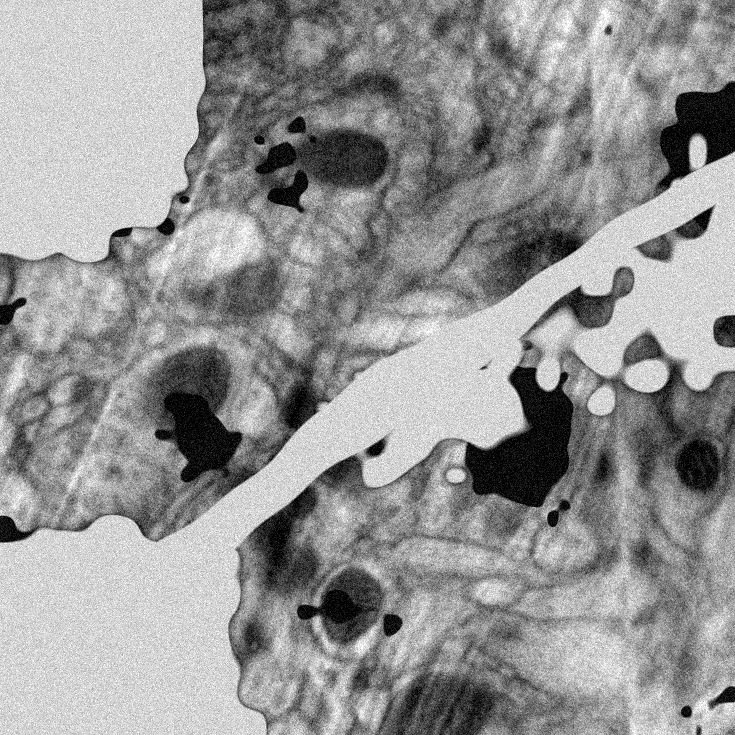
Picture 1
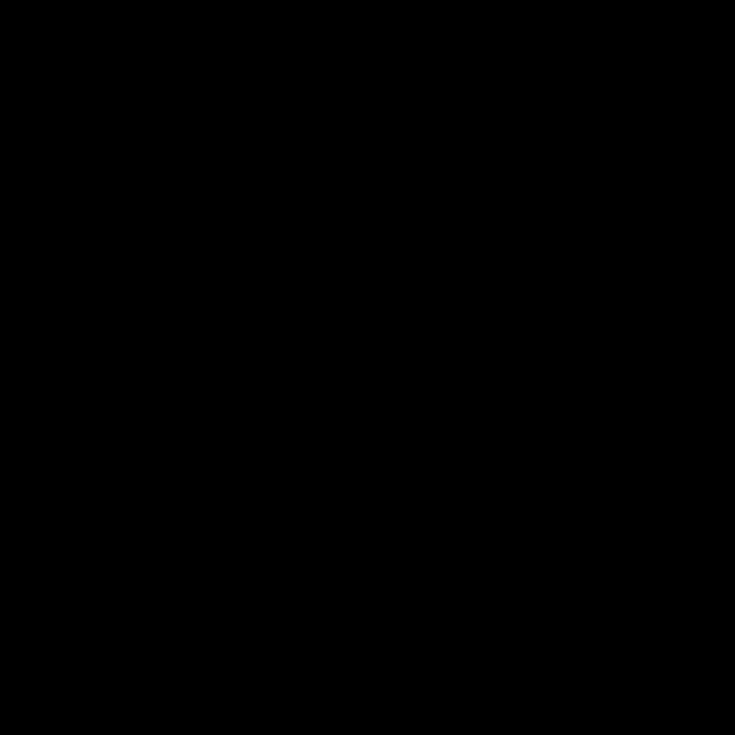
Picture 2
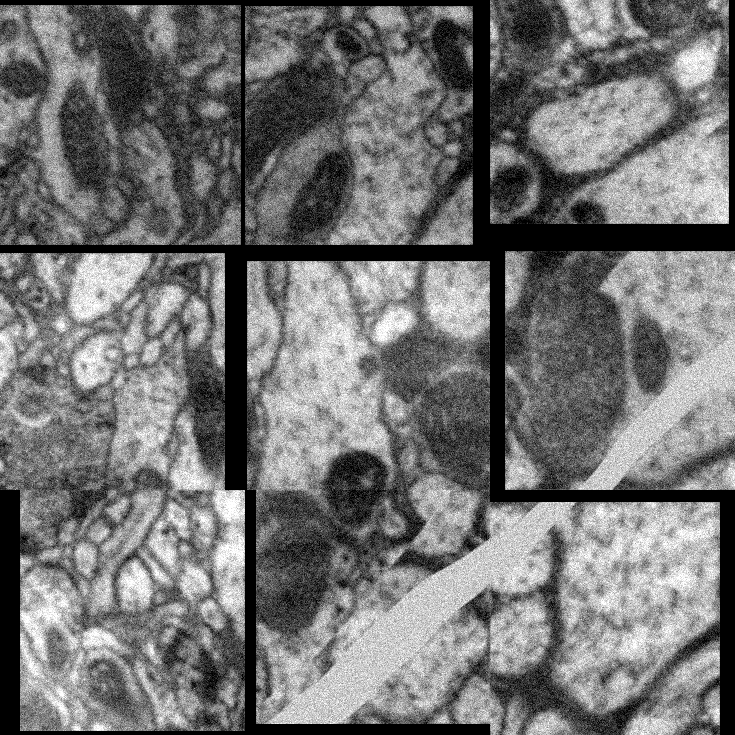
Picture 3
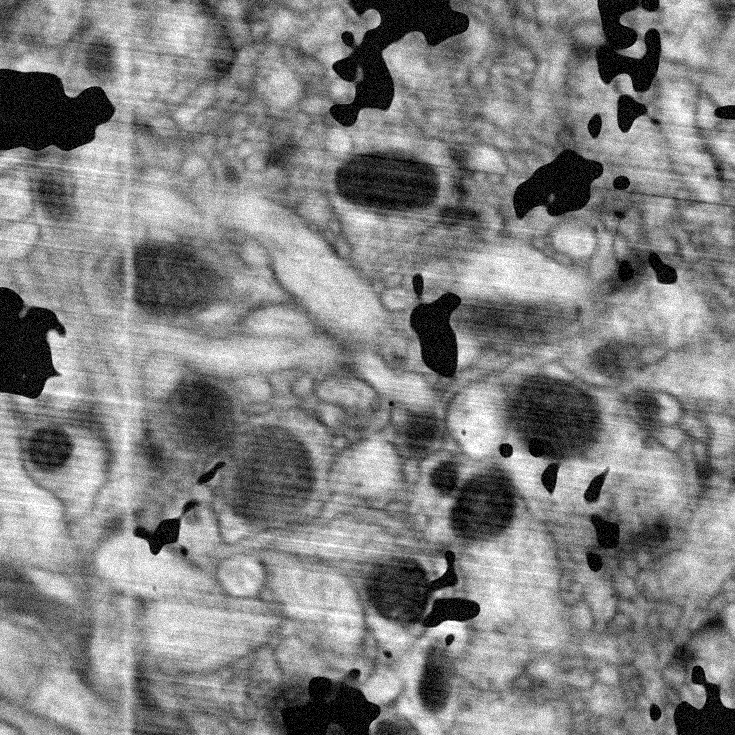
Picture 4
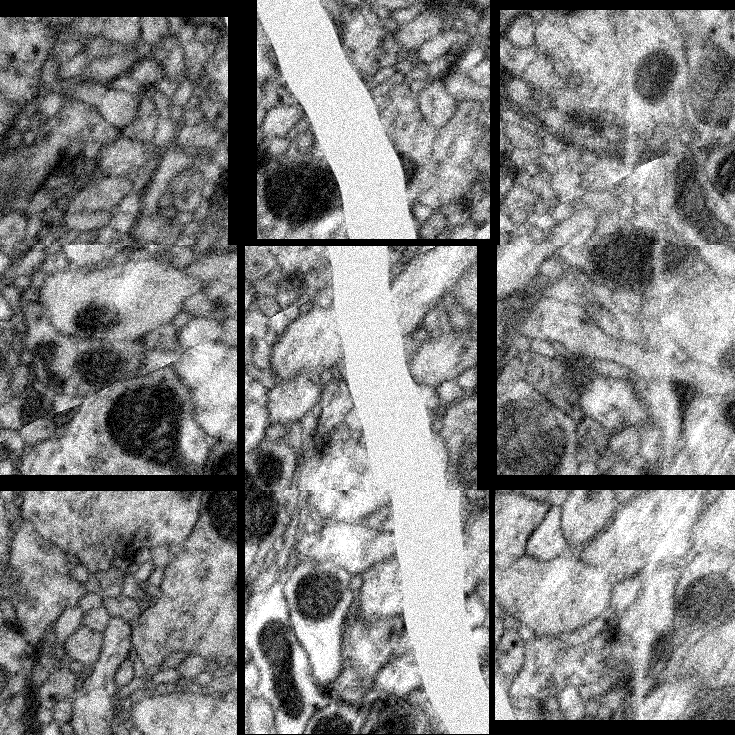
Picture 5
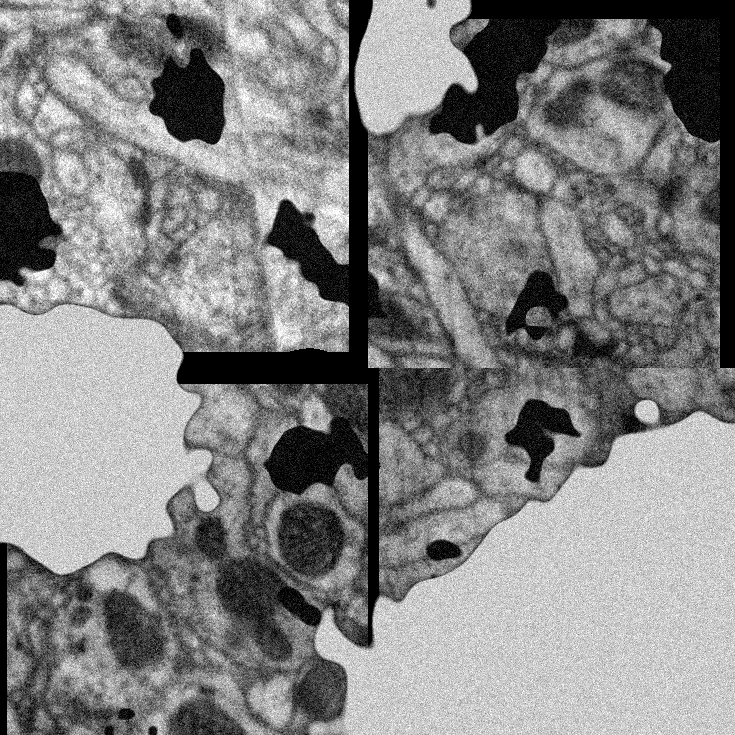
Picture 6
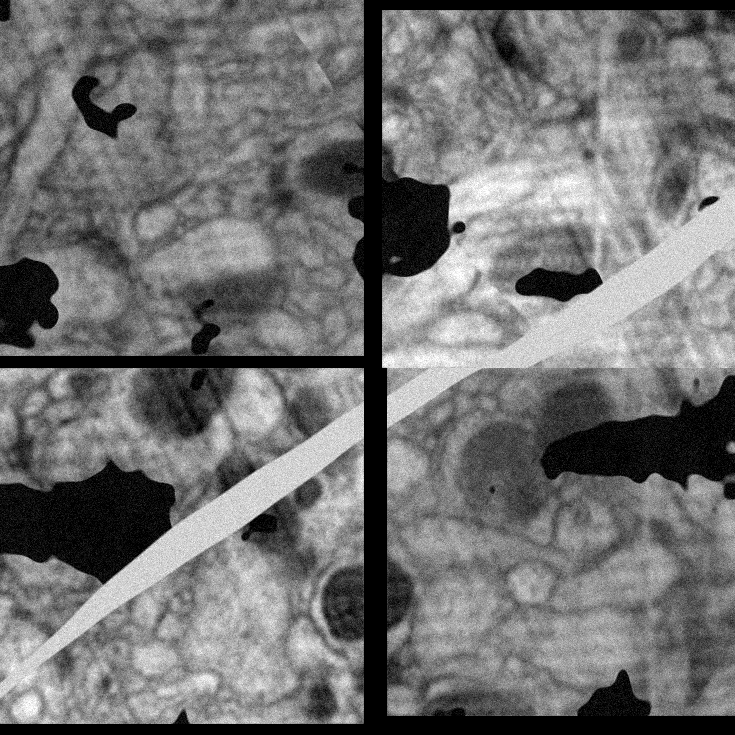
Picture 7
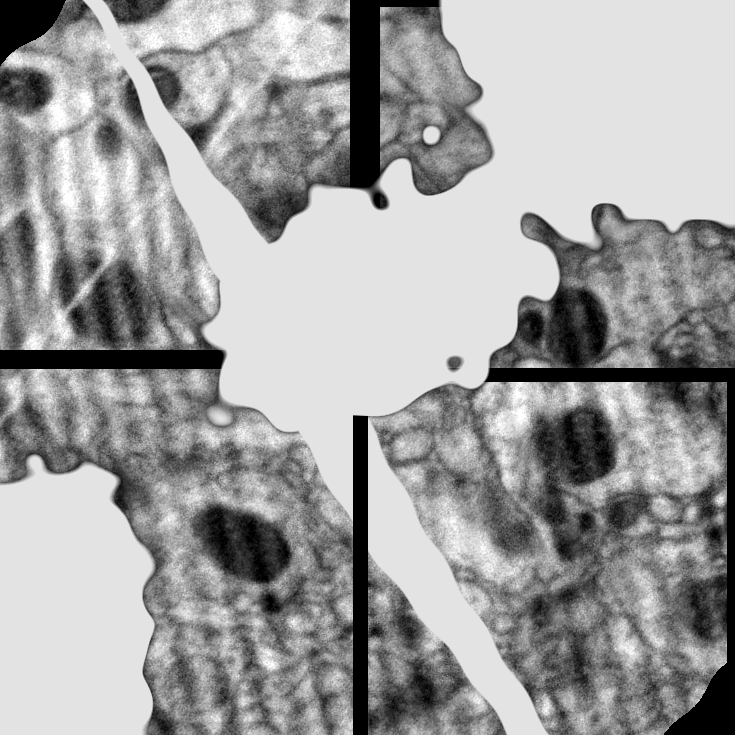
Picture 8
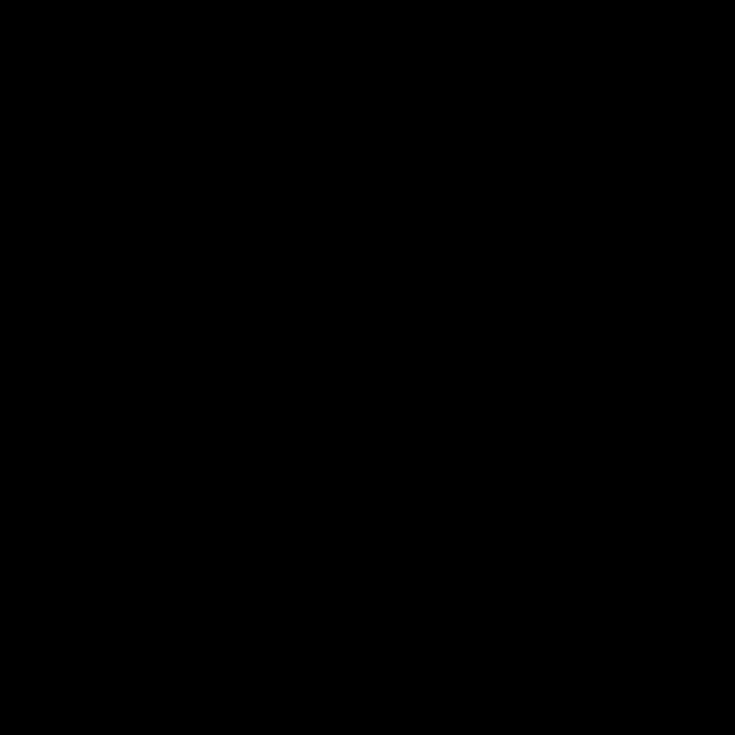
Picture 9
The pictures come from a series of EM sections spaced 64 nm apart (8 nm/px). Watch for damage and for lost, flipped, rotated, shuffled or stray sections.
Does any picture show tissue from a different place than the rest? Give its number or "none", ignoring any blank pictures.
3

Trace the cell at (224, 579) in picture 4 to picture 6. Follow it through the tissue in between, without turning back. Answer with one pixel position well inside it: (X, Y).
(452, 491)

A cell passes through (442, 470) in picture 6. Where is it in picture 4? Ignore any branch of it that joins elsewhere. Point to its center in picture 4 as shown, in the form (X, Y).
(323, 599)

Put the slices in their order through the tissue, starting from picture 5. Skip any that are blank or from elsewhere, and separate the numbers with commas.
5, 8, 4, 7, 1, 6

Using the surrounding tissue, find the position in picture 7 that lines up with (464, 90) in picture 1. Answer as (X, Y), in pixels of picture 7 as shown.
(470, 92)

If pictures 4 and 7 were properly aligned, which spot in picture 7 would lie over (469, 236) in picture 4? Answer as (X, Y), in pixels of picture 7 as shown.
(260, 217)

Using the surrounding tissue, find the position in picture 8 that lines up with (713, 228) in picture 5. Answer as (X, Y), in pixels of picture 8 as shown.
(19, 286)

